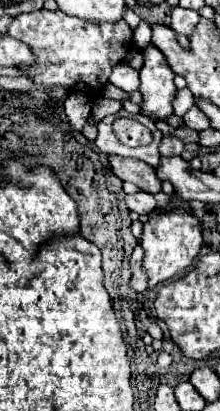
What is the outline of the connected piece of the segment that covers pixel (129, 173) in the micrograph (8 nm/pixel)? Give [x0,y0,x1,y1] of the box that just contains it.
[109,156,161,194]

